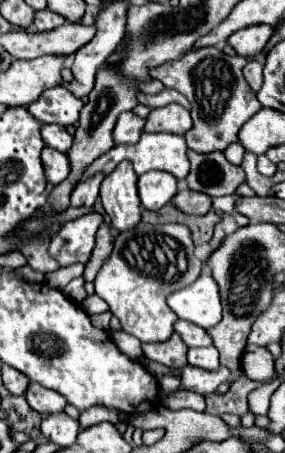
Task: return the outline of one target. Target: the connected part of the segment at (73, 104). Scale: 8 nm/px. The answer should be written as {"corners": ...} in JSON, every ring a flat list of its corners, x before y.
{"corners":[[55,86,45,90,45,94,39,96,37,102,29,106,29,112,39,122,57,122,63,126,71,126,79,120,79,112,83,108,83,102,75,98,67,88]]}

